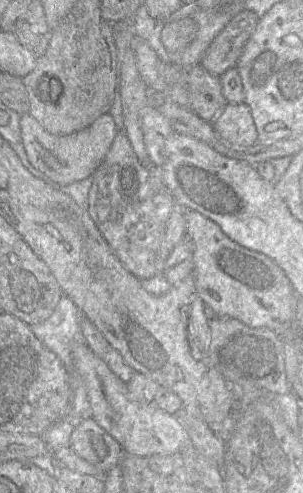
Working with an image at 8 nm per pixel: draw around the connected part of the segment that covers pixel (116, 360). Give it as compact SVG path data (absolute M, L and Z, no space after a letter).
M83 318L81 330L85 343L94 354L103 360L121 381L127 383L136 372L124 361L121 354L111 346L89 319Z

